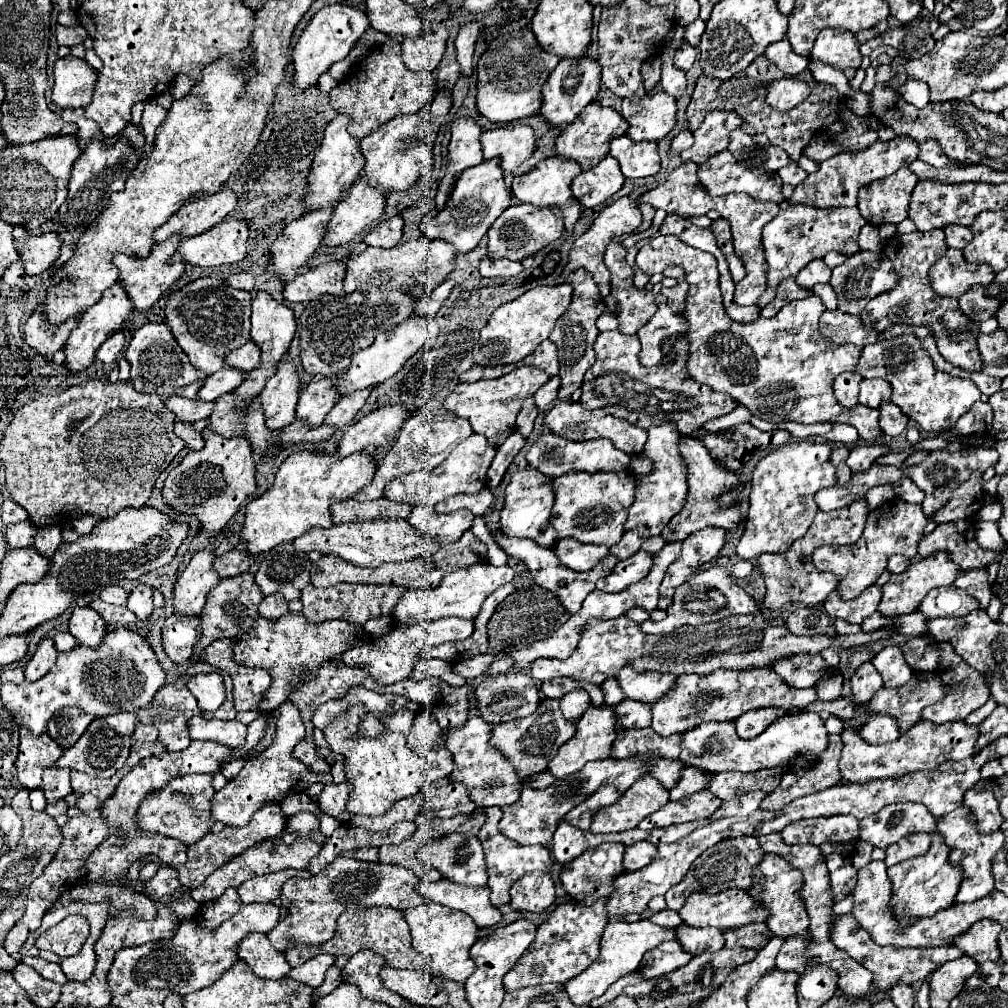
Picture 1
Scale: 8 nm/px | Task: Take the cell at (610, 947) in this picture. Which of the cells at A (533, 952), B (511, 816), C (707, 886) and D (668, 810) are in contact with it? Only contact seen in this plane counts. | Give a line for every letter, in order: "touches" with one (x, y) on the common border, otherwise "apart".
A: touches (594, 960)
B: apart
C: apart
D: apart

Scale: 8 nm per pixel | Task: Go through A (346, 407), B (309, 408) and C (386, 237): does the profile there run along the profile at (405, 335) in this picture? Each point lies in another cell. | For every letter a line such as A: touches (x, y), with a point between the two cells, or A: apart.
A: touches (357, 390)
B: touches (334, 386)
C: apart

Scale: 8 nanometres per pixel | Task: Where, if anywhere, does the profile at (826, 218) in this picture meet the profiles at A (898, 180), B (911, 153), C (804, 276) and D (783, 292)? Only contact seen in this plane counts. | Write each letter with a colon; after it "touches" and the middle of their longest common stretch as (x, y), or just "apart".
A: touches (861, 215)
B: touches (822, 208)
C: touches (806, 264)
D: touches (776, 291)

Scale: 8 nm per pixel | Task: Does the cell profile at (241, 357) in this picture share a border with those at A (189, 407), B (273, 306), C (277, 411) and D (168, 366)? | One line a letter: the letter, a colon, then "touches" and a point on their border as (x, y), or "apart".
A: apart
B: touches (259, 355)
C: apart
D: apart

